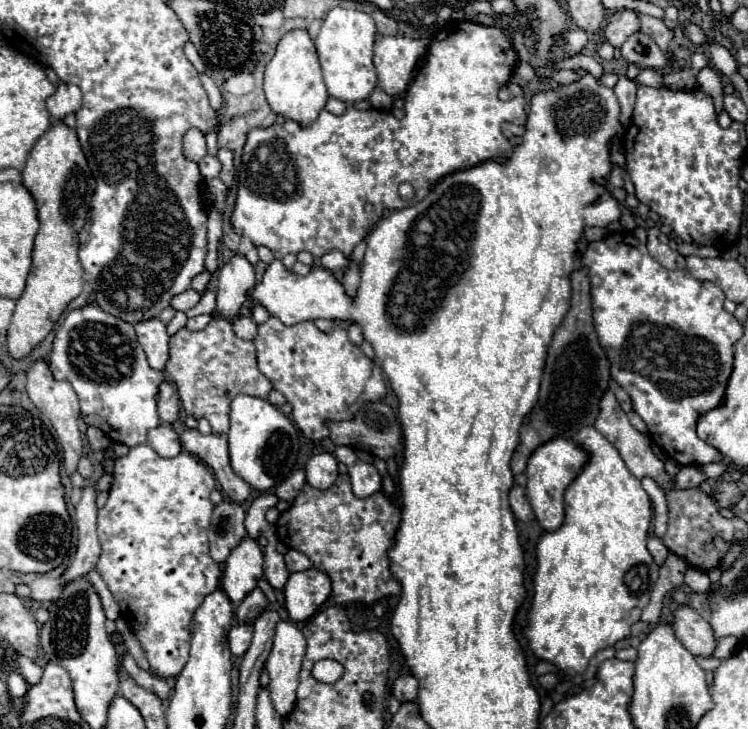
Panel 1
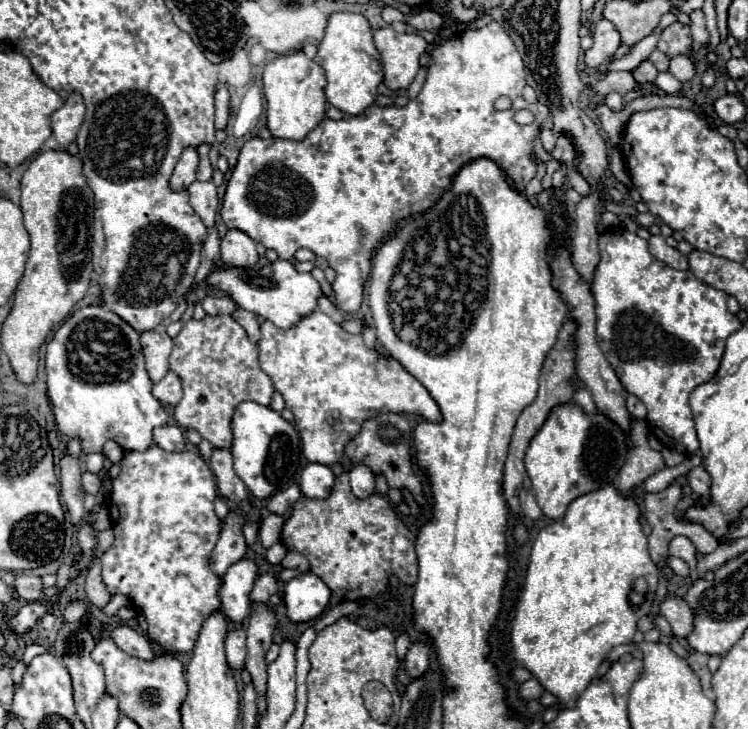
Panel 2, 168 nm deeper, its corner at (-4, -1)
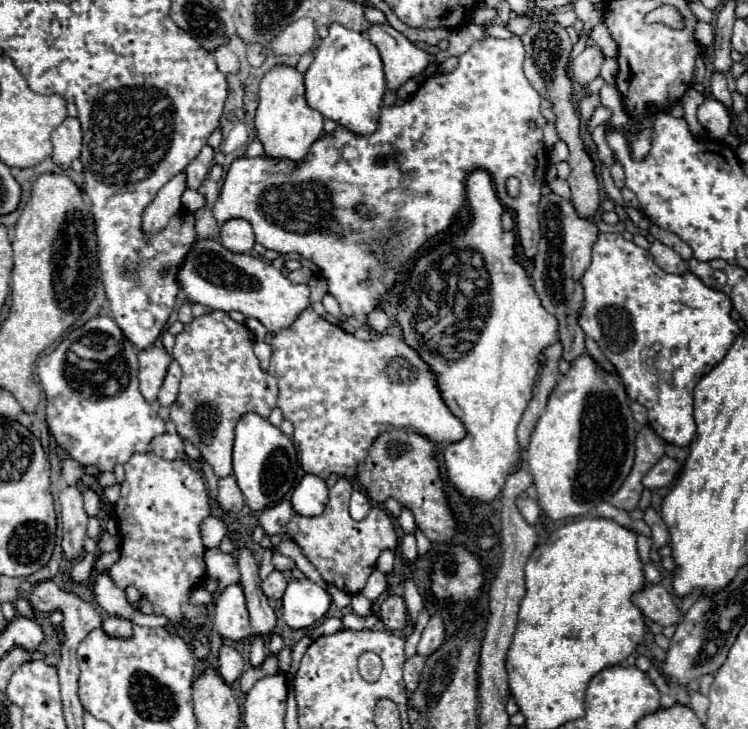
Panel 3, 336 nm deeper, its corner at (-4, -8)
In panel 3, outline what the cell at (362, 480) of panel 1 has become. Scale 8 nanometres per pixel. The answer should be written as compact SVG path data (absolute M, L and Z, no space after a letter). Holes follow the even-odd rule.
M352 491L352 501L350 501L350 515L360 521L368 515L372 507L372 501L368 499L368 495L364 491Z

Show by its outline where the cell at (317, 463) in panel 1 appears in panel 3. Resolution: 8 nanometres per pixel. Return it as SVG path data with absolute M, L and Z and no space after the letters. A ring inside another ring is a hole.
M304 475L304 479L292 493L294 511L306 517L320 515L322 509L326 507L326 501L328 501L328 487L316 475Z

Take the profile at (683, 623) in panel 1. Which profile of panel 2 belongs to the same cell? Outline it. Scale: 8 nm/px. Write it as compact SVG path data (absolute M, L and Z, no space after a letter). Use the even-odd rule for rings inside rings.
M666 594L666 598L660 602L660 614L670 622L672 632L680 638L686 638L694 628L690 606L684 598L678 598L676 594Z

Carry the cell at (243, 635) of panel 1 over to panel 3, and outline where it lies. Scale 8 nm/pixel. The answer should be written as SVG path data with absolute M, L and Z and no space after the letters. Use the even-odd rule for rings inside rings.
M230 643L222 645L220 657L218 657L218 673L222 675L222 679L224 679L228 685L232 685L232 683L240 677L242 671L244 671L244 659L242 659L242 655L236 651L236 647L230 645Z

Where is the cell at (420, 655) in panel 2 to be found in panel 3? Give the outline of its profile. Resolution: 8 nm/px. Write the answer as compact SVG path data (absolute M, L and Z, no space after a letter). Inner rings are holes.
M434 615L434 617L430 617L430 623L426 625L426 629L422 633L416 653L428 657L442 645L442 641L444 641L444 621L442 621L442 617Z

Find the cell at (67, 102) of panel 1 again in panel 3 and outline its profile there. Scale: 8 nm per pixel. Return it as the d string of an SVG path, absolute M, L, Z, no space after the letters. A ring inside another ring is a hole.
M66 117L54 131L52 131L52 159L60 167L70 167L74 159L80 157L82 149L82 131L80 121L76 117Z

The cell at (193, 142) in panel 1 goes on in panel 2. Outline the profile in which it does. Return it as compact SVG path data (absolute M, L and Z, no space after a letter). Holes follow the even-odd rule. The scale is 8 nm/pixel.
M186 148L170 176L170 190L186 190L196 180L198 168L198 152L196 148Z

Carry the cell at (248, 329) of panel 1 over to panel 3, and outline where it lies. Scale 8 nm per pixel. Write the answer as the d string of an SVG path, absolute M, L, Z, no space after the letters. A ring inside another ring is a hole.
M256 343L256 357L260 359L260 367L266 371L270 365L270 347L266 343Z

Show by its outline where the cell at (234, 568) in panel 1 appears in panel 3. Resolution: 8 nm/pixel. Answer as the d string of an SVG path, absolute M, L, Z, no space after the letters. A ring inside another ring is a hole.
M240 583L228 585L214 601L214 627L224 639L230 641L250 637L250 619Z

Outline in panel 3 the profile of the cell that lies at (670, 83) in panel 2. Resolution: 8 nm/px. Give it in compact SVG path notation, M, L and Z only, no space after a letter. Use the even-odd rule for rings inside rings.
M706 99L698 107L698 121L702 123L702 127L708 129L710 137L714 137L714 139L724 139L732 125L732 117L730 117L728 109L724 107L724 103L720 103L716 99Z

